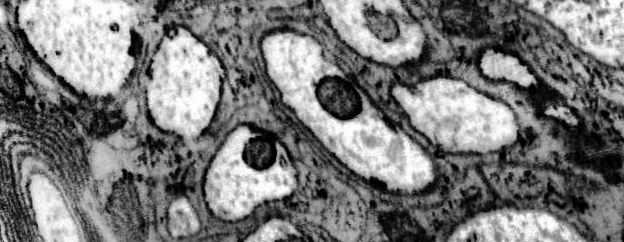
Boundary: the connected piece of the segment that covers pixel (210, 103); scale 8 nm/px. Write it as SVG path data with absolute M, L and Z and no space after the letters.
M174 27L174 35L162 41L150 63L150 81L146 85L150 119L156 127L180 139L200 137L214 119L221 98L222 79L224 67L208 45L186 27Z

